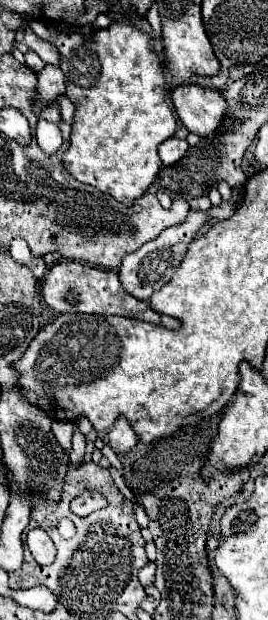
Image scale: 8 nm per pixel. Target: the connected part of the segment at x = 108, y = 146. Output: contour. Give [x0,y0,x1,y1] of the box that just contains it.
[31,21,177,205]

